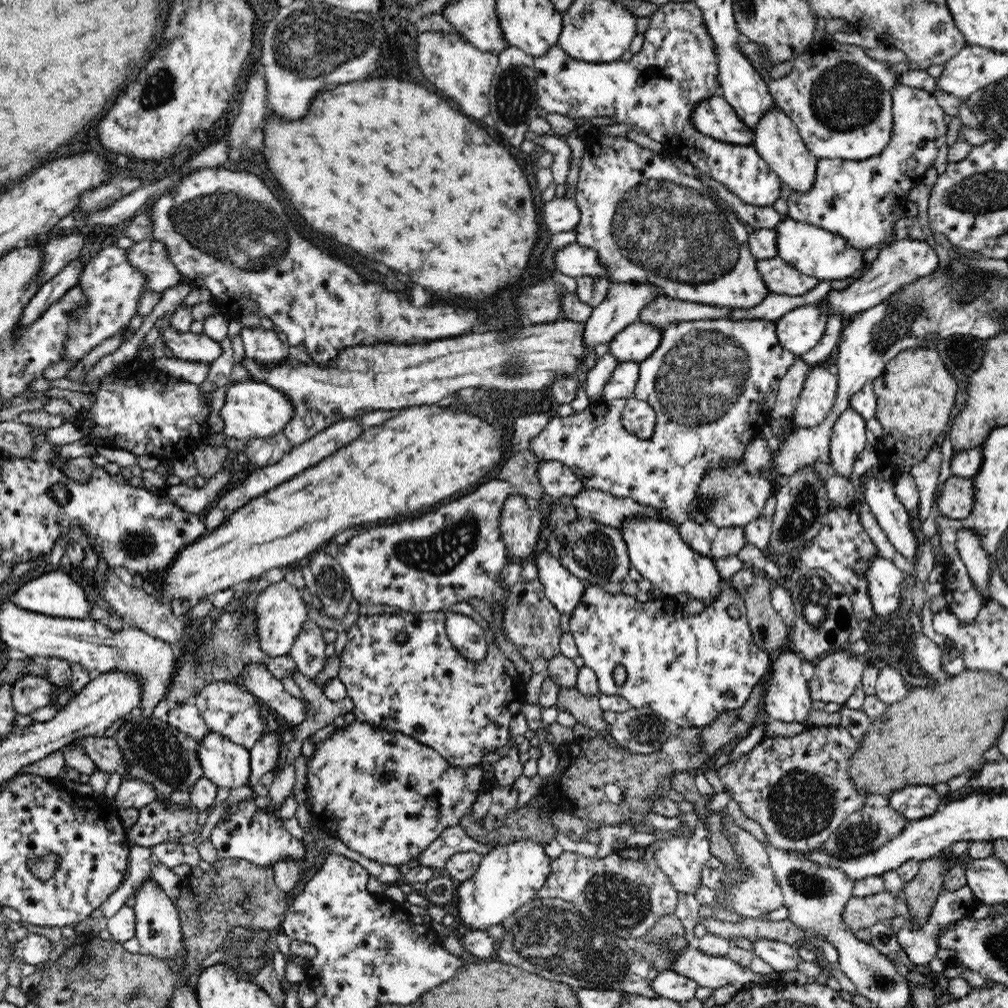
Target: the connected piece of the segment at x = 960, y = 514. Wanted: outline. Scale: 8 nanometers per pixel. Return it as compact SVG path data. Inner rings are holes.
M950 476L942 491L934 498L942 514L951 519L966 518L974 504L973 482L968 478Z

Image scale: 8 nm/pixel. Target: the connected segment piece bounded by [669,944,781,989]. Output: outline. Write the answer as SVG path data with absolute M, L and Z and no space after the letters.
M692 944L680 950L669 971L690 977L698 986L720 988L734 984L736 988L750 988L758 984L781 982L781 974L776 971L767 976L754 974L749 968L743 968L727 957L704 954Z

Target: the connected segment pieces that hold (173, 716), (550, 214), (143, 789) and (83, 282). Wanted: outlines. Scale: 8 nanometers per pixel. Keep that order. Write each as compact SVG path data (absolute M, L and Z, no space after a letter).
M194 702L171 706L167 712L167 721L197 741L202 740L204 734L209 732L208 725L205 723Z
M554 198L545 202L541 211L544 229L552 234L575 230L580 220L580 210L573 198Z
M140 779L122 780L113 804L121 808L142 808L159 799L154 785Z
M116 245L108 246L97 252L82 268L78 278L78 287L84 293L84 300L78 304L78 310L72 312L68 322L68 332L62 344L62 360L76 362L88 355L101 342L120 330L128 328L130 318L136 315L138 298L146 292L144 275L130 267L126 261L126 249Z

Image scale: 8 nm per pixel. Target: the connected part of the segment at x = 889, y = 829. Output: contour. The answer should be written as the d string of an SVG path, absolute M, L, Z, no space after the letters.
M866 804L844 820L839 828L830 834L826 842L820 844L817 848L824 851L824 853L828 853L830 857L840 860L858 858L873 853L887 842L890 842L892 838L898 836L904 830L904 826L908 824L908 821L898 811L892 809L889 804L881 808Z

